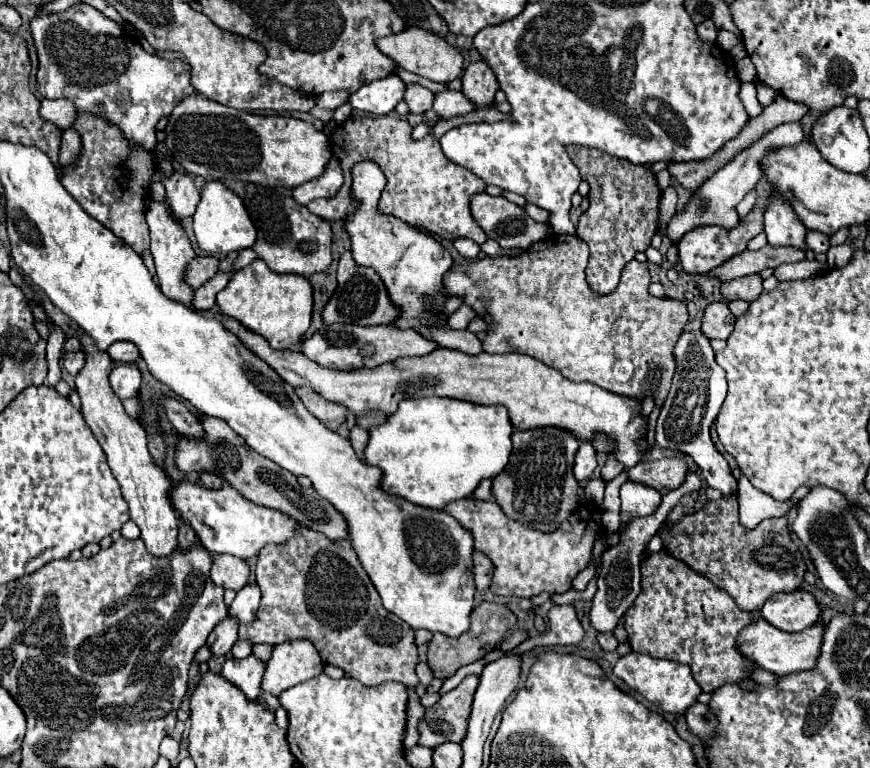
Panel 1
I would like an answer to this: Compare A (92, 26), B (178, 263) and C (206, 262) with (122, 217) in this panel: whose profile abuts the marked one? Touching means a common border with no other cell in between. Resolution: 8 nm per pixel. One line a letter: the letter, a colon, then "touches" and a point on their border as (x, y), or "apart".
A: touches (117, 128)
B: touches (148, 228)
C: apart

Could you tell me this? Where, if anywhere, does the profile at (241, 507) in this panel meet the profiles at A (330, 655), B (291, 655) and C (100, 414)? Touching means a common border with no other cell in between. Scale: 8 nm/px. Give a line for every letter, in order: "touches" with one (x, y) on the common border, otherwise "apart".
A: touches (277, 542)
B: apart
C: touches (171, 503)

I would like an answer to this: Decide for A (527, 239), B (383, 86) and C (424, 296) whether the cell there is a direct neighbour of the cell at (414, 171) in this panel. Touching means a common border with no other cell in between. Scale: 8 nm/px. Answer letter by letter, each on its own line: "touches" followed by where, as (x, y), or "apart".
A: touches (473, 217)
B: touches (375, 116)
C: touches (379, 195)

